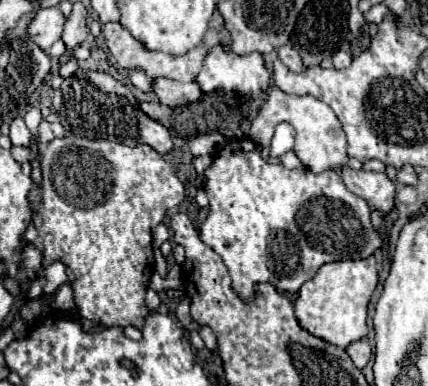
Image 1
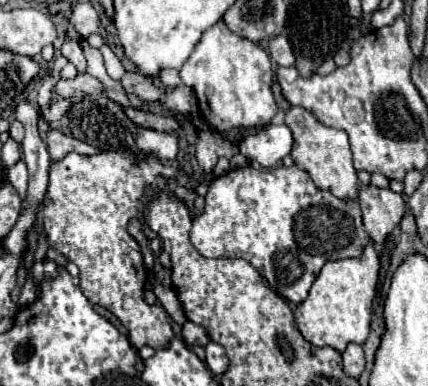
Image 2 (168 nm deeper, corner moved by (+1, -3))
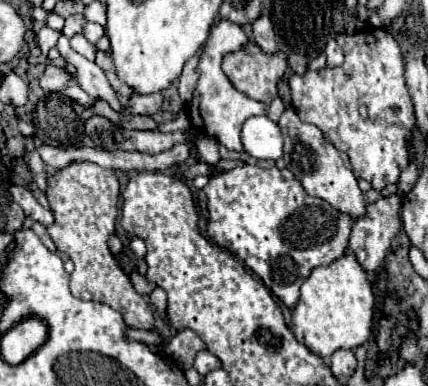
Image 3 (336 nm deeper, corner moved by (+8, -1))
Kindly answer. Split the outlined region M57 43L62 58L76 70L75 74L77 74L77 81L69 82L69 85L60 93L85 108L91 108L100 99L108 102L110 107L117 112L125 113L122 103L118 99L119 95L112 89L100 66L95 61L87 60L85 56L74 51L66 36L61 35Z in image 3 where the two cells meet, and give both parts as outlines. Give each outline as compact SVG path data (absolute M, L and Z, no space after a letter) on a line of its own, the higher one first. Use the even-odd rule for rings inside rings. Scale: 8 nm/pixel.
M61 35L57 43L62 58L76 70L75 74L77 74L77 83L80 88L90 94L90 96L108 102L110 107L117 110L117 112L125 113L122 103L118 99L119 95L112 89L108 78L106 78L100 66L95 61L87 60L85 56L74 51L66 36Z
M77 81L69 82L69 85L63 88L60 93L62 93L65 98L73 100L73 102L85 106L85 108L91 108L91 106L94 106L95 102L99 100L96 97L90 96L87 92L84 92Z

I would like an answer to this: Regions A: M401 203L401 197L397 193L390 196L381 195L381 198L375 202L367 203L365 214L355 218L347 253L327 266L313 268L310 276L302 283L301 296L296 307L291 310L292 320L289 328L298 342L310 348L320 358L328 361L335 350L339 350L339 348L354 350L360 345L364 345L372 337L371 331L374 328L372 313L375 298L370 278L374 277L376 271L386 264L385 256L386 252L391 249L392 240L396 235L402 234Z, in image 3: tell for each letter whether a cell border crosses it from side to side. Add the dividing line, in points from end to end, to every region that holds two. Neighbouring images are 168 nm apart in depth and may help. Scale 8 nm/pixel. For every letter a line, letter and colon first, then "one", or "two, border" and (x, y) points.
A: two, border (348, 249), (359, 263), (370, 277)

